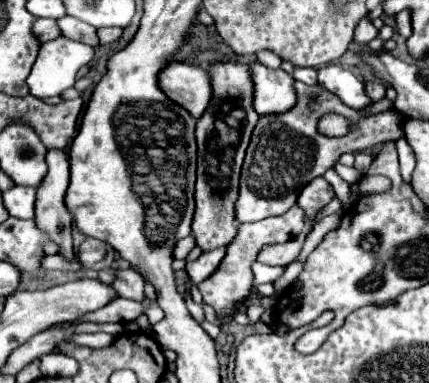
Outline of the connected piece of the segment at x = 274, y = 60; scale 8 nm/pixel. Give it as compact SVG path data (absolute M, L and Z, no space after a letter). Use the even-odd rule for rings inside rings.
M264 50L256 53L258 61L272 69L280 68L282 60L279 58L279 56L273 52L267 51L268 50Z

